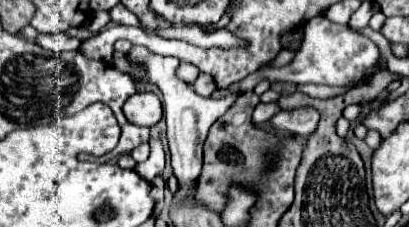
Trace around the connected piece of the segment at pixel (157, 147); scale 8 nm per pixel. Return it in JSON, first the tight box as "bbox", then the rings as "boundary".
{"bbox":[136,139,164,181],"boundary":[[[150,139],[150,157],[136,165],[136,173],[146,181],[154,181],[164,171],[164,145],[160,139]]]}

